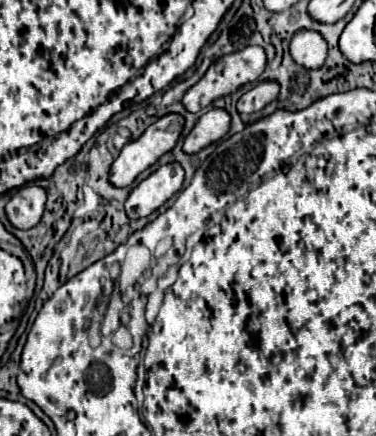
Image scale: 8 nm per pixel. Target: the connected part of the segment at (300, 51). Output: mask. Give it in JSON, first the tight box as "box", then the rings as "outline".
{"box":[290,29,328,69],"outline":[[[298,29],[290,43],[292,59],[306,69],[322,67],[326,59],[326,49],[328,49],[326,39],[318,31],[310,29]]]}

